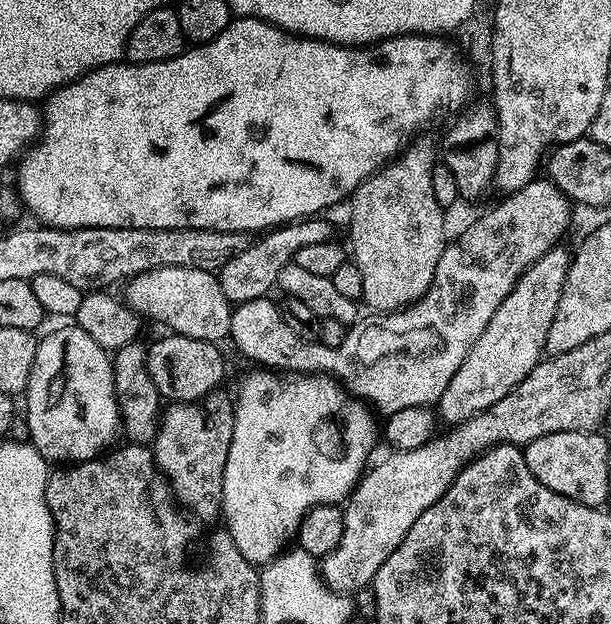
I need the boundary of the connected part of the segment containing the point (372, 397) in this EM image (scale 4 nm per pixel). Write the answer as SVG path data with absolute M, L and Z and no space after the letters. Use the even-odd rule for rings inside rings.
M537 177L525 184L520 191L507 193L501 198L495 209L490 209L487 213L482 213L458 238L451 240L447 244L446 249L440 255L440 263L436 263L436 275L432 279L432 283L428 287L428 291L424 296L415 301L413 305L407 305L406 308L398 310L396 313L374 313L373 315L363 316L354 322L346 330L346 338L344 343L340 343L340 347L328 347L321 343L315 343L310 337L301 337L296 335L296 331L292 331L292 327L288 327L288 323L284 323L282 312L278 310L278 301L269 297L261 297L260 299L252 299L251 301L239 301L233 306L230 314L230 335L233 339L235 347L239 354L250 361L258 361L259 366L284 373L320 373L328 377L335 378L339 385L350 394L351 397L357 397L360 401L369 403L379 414L389 415L396 411L404 411L404 407L427 407L433 406L439 399L440 395L444 395L444 387L448 387L448 383L452 383L452 375L456 375L456 371L460 371L460 363L464 363L464 359L468 355L468 351L476 343L476 339L480 339L480 335L484 335L484 327L488 327L488 319L492 319L492 315L496 315L496 307L500 307L500 303L508 295L508 291L512 291L512 287L517 283L518 277L527 266L538 258L542 258L548 250L552 249L561 239L562 232L569 228L570 215L572 205L569 198L559 191L556 186L547 178Z

